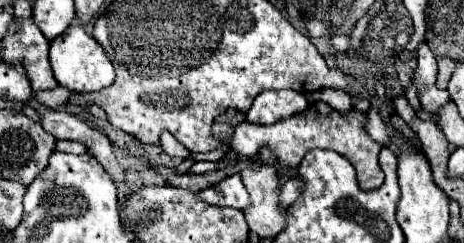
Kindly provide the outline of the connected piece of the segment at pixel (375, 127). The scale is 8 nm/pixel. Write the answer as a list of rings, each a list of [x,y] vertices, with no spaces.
[[[370,109],[366,113],[366,125],[364,125],[366,133],[376,141],[380,143],[382,147],[386,147],[390,143],[390,133],[388,133],[388,127],[382,127],[382,121],[380,121],[380,115],[376,109]]]

